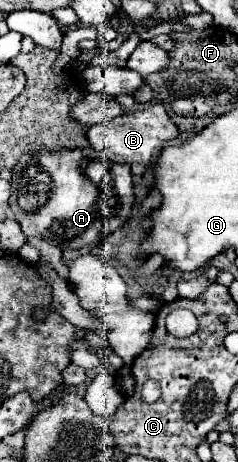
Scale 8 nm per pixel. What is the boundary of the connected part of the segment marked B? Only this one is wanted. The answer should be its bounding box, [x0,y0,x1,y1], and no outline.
[86,105,180,177]

